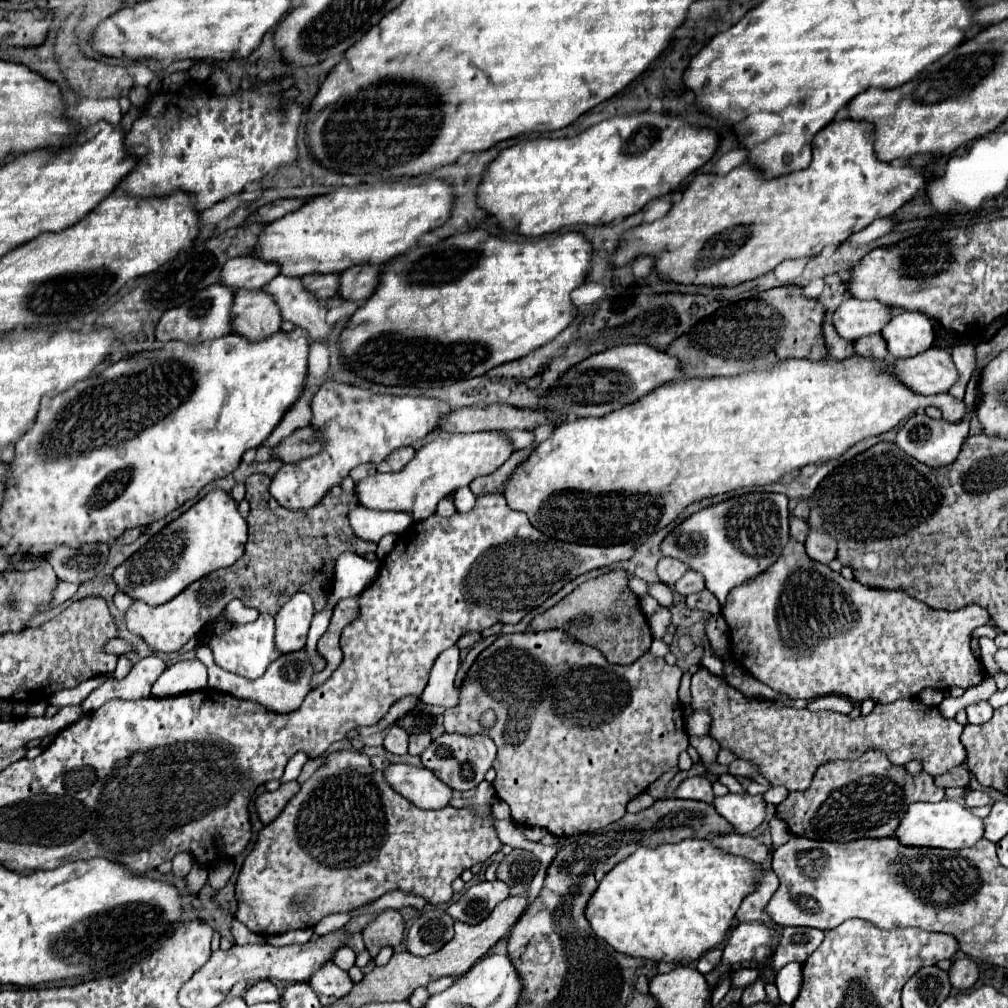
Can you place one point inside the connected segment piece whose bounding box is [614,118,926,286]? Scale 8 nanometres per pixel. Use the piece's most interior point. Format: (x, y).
(727, 229)

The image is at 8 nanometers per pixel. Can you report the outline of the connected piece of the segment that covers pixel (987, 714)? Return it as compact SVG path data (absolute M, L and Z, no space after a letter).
M978 702L978 704L972 704L966 708L966 714L968 714L968 722L970 724L984 724L988 718L992 718L992 708L988 702Z

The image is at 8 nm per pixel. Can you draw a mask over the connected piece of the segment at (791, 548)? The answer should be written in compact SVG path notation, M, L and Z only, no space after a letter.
M790 538L788 544L784 546L782 556L778 556L778 560L768 566L760 576L746 580L744 584L736 586L730 590L726 606L722 608L722 616L730 628L730 652L732 652L732 660L742 666L750 676L754 676L756 680L760 680L762 684L770 686L772 690L780 692L780 694L788 694L790 698L818 698L818 696L828 696L828 694L840 694L846 696L854 702L864 702L866 698L874 698L878 704L888 704L900 698L912 698L918 696L924 688L934 688L934 690L942 690L946 692L952 686L960 686L960 688L972 688L976 684L980 684L984 680L984 668L982 664L974 658L972 650L970 650L970 634L974 628L988 624L990 616L984 608L972 604L972 606L964 606L960 610L948 612L948 610L932 610L928 604L916 600L914 596L908 596L908 592L904 590L876 590L876 588L868 588L862 586L856 580L846 580L842 578L840 572L834 572L830 566L824 564L816 564L814 560L810 560L804 552L804 544Z

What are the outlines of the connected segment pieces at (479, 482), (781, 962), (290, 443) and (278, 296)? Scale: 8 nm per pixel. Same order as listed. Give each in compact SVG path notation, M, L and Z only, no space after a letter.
M535 440L528 448L522 448L518 452L514 452L496 472L488 474L488 476L480 476L476 478L470 488L472 492L478 496L478 494L484 494L484 492L502 492L504 490L504 484L506 480L512 476L512 472L530 456L530 452L538 445L538 441Z
M784 928L780 948L768 966L758 968L758 978L764 982L774 982L774 976L780 968L784 968L788 962L804 964L806 958L822 944L822 940L824 932L816 928Z
M310 426L300 428L290 436L286 436L278 446L274 446L272 452L282 462L298 462L306 456L314 456L320 450L320 442L316 434L318 432Z
M280 274L276 276L276 280L266 284L264 290L274 296L276 304L280 306L282 318L310 332L312 340L326 340L328 334L334 330L334 324L326 322L326 302L318 300L314 292L308 292L302 284L302 278Z

